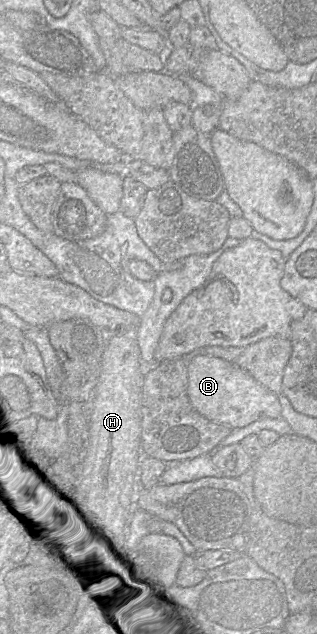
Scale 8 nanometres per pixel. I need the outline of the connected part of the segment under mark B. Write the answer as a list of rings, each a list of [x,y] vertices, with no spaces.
[[[196,355],[188,361],[187,369],[189,401],[205,418],[238,429],[262,418],[281,417],[278,395],[265,388],[240,367],[221,358]]]

